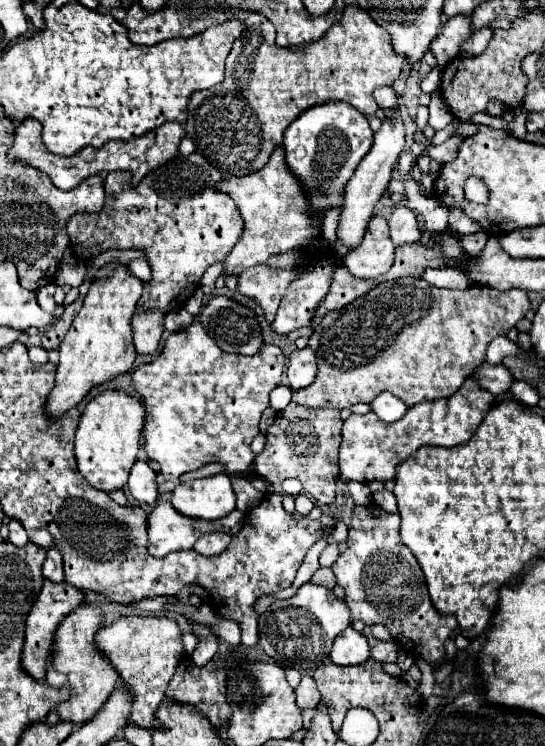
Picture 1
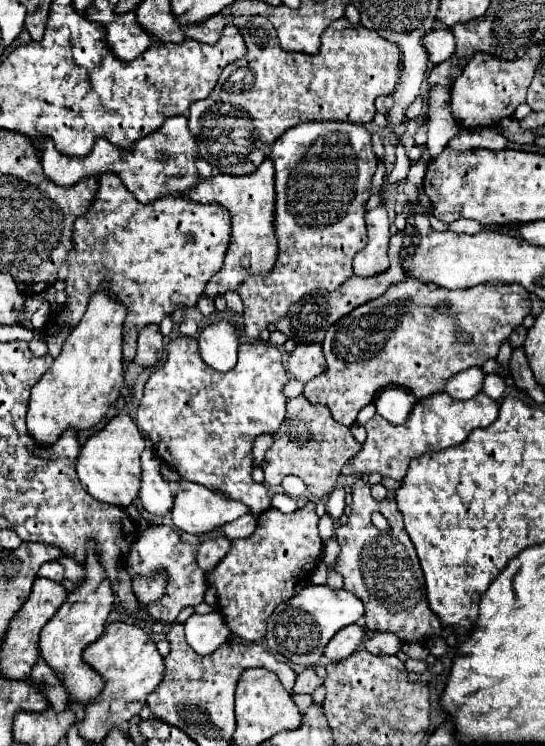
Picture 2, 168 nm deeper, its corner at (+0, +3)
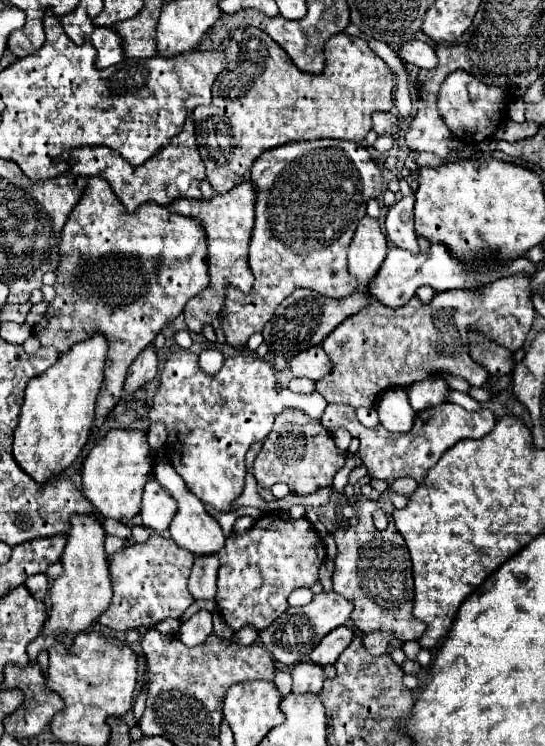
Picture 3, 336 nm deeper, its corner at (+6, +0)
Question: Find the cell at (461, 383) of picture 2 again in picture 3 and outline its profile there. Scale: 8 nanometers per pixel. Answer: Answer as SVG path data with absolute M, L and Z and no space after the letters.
M431 377L431 379L423 379L423 383L415 383L415 387L407 387L407 397L411 407L419 413L425 411L429 407L437 407L441 403L445 403L447 397L447 383L441 377Z

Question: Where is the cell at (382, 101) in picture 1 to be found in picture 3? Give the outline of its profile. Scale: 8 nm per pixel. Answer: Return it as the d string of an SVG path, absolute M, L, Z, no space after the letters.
M375 113L373 115L373 131L377 135L393 135L399 129L399 121L393 113Z

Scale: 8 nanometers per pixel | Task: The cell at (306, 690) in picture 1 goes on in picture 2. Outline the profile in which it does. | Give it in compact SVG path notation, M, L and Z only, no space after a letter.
M305 668L305 670L297 676L297 682L295 682L295 686L293 686L293 692L295 692L295 694L301 694L301 692L303 692L303 694L313 694L321 684L323 684L323 678L319 678L313 668Z

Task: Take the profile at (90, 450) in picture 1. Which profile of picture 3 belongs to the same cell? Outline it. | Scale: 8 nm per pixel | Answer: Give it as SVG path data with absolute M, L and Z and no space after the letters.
M109 431L85 457L81 477L83 477L83 495L95 505L95 511L103 517L117 521L129 521L139 513L143 487L151 479L155 467L155 451L147 443L147 431Z

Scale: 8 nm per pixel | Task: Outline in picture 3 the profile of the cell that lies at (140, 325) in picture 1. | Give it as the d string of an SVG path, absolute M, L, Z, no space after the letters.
M147 347L145 351L141 351L139 359L135 359L133 365L129 367L129 373L125 379L125 393L133 395L143 385L147 385L155 375L157 375L157 355L153 347Z

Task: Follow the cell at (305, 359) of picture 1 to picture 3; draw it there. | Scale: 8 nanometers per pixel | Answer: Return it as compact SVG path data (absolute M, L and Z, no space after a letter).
M311 347L299 355L295 355L289 363L291 373L295 377L307 377L313 381L323 379L325 375L329 375L333 371L333 363L327 357L327 353L323 351L323 347Z

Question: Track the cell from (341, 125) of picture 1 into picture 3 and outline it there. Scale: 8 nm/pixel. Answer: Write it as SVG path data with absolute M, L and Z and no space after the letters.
M319 139L313 143L287 143L287 147L275 147L267 151L267 155L259 155L253 163L251 183L257 197L248 260L255 281L249 293L236 291L226 281L224 306L219 313L225 339L233 347L243 347L253 333L261 333L275 307L299 287L317 291L331 299L343 299L357 291L359 283L355 283L347 271L347 247L353 239L357 223L365 217L367 201L377 199L383 191L381 171L369 151L359 143L341 139Z

